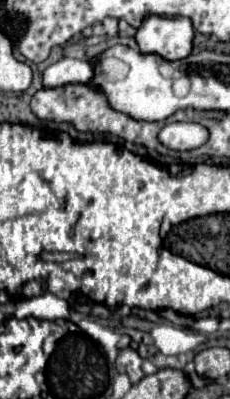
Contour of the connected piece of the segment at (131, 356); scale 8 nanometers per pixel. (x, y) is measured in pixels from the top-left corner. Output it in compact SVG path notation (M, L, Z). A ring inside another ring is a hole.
M127 347L127 349L121 349L121 351L119 351L117 371L127 373L129 379L131 379L131 383L139 383L139 381L145 377L145 373L143 373L143 369L141 369L141 363L143 363L143 359L141 359L133 349Z

